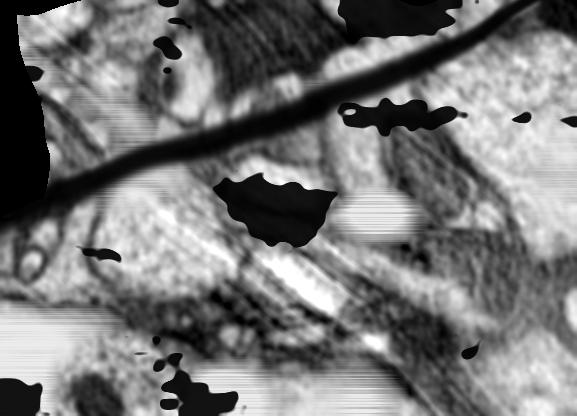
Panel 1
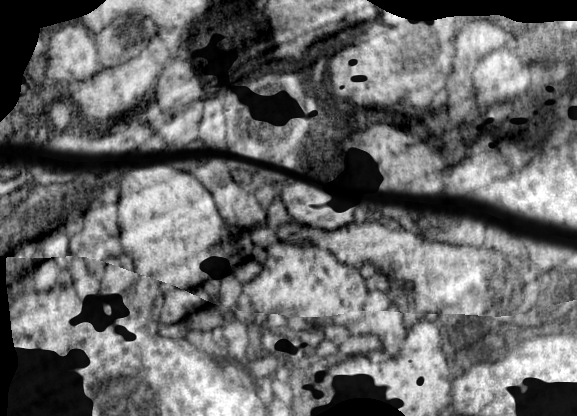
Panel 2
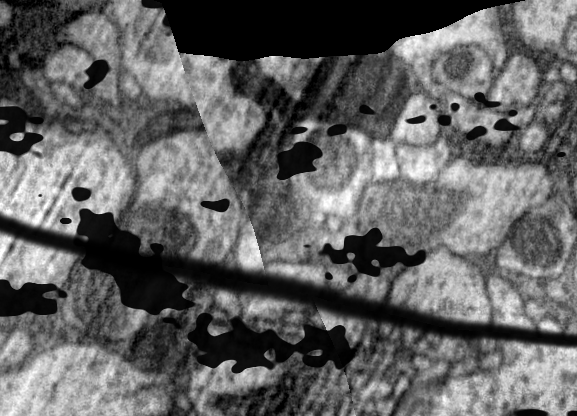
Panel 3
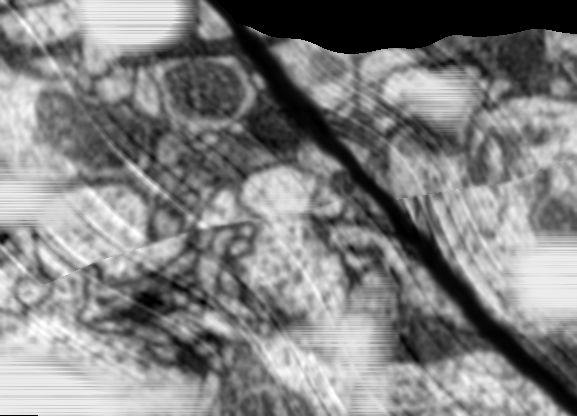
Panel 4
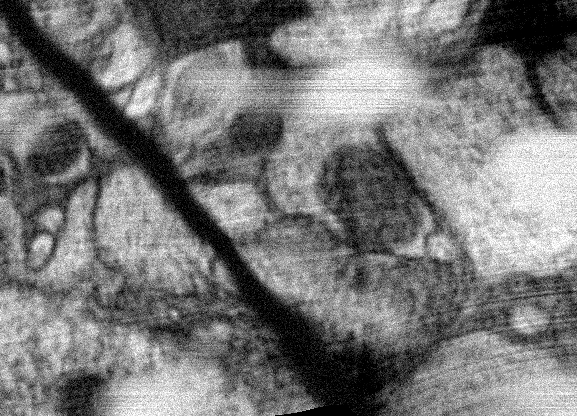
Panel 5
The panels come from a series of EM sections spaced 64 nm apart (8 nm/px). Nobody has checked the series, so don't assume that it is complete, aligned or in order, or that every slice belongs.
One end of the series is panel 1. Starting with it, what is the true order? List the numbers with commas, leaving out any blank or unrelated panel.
1, 5, 3, 2, 4

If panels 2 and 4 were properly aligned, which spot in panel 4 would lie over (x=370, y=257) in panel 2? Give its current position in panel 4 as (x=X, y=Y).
(x=358, y=254)

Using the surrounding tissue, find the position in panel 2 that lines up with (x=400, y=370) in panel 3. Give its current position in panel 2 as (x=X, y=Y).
(x=256, y=340)

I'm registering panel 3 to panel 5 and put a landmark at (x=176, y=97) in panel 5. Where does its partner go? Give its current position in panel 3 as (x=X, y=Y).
(x=351, y=165)

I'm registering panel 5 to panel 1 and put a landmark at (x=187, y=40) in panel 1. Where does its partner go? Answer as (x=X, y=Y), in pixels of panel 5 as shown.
(x=134, y=19)

